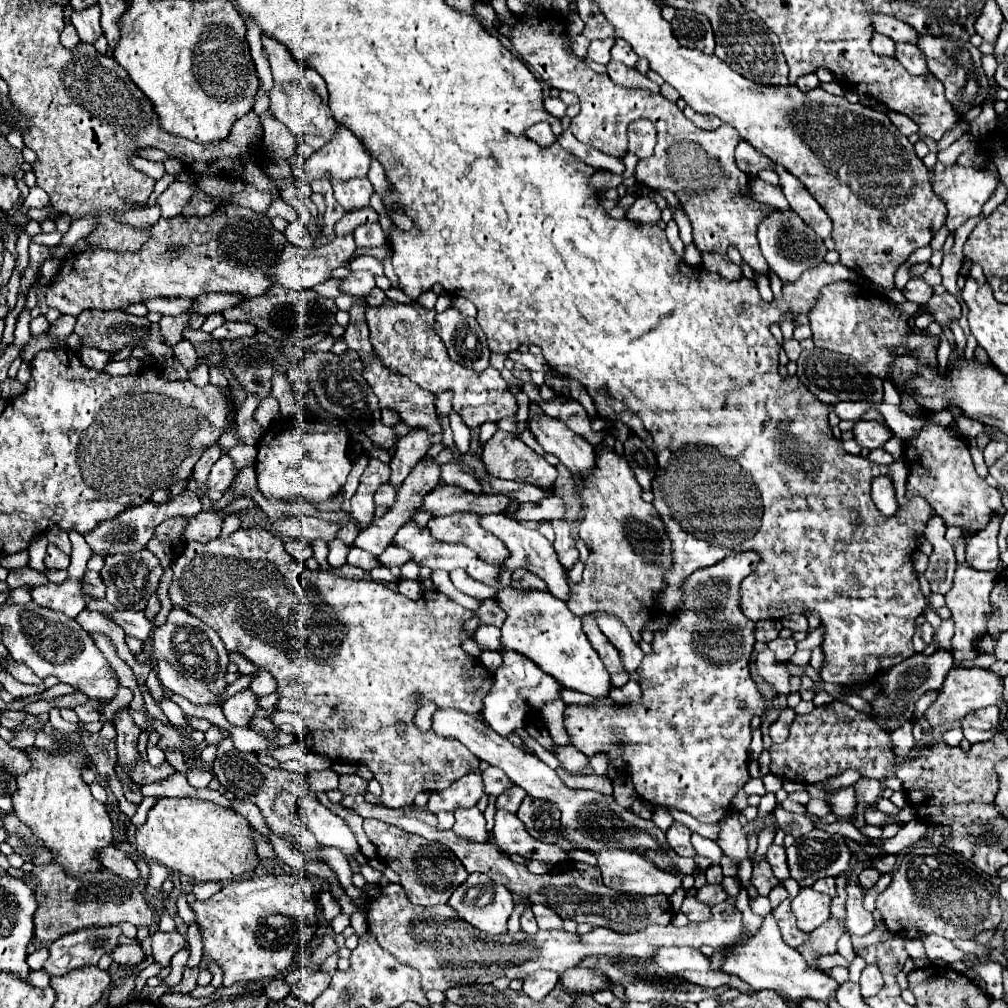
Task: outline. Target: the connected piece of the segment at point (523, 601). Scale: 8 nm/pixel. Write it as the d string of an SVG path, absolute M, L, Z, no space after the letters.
M514 587L500 589L496 601L506 611L506 623L502 625L504 649L514 649L526 655L566 689L574 689L590 697L608 697L610 675L586 639L580 617L574 615L564 601L552 597L548 591L520 593Z

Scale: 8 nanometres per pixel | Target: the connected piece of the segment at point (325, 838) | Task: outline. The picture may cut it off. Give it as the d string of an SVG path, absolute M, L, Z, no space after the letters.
M314 795L300 797L298 811L302 817L306 817L306 829L314 833L320 845L338 847L346 855L354 855L358 851L358 843L348 825L330 809L326 809Z

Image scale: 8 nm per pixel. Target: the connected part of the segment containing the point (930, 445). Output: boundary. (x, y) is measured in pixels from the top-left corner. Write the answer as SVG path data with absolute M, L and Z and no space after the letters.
M920 415L920 419L926 421L926 427L918 433L918 437L906 443L904 451L904 461L912 469L908 477L908 497L924 497L948 527L968 527L974 533L984 529L990 519L990 513L1002 507L1000 493L976 473L964 437L952 437L950 429L934 425L930 421L930 415Z

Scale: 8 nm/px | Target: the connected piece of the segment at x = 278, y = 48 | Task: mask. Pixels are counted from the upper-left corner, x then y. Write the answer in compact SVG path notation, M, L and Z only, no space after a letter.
M262 33L262 45L264 45L268 61L272 65L274 81L288 83L288 81L294 81L300 75L302 69L300 69L298 59L280 41L274 41L270 35Z

